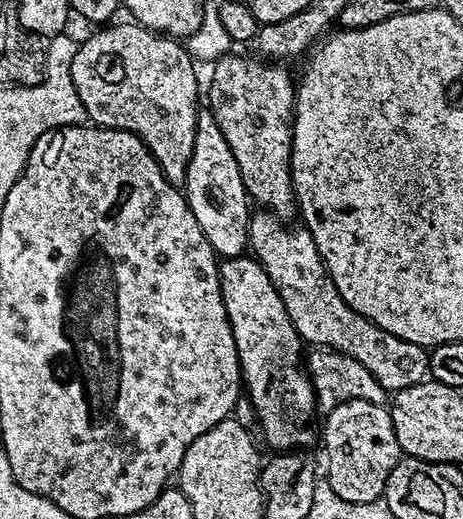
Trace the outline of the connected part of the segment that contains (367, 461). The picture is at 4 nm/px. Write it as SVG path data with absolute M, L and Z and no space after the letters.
M347 401L343 405L335 405L324 416L325 418L325 467L329 470L327 481L331 489L343 501L348 503L376 503L385 494L387 477L391 469L403 457L399 441L395 437L393 413L388 406L371 401Z

